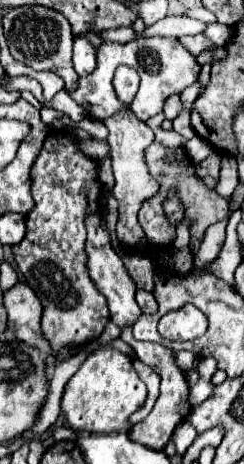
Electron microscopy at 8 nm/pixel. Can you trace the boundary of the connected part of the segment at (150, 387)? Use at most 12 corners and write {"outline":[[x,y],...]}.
{"outline":[[133,359],[137,375],[147,387],[145,405],[131,415],[131,423],[143,421],[159,396],[160,376]]}

